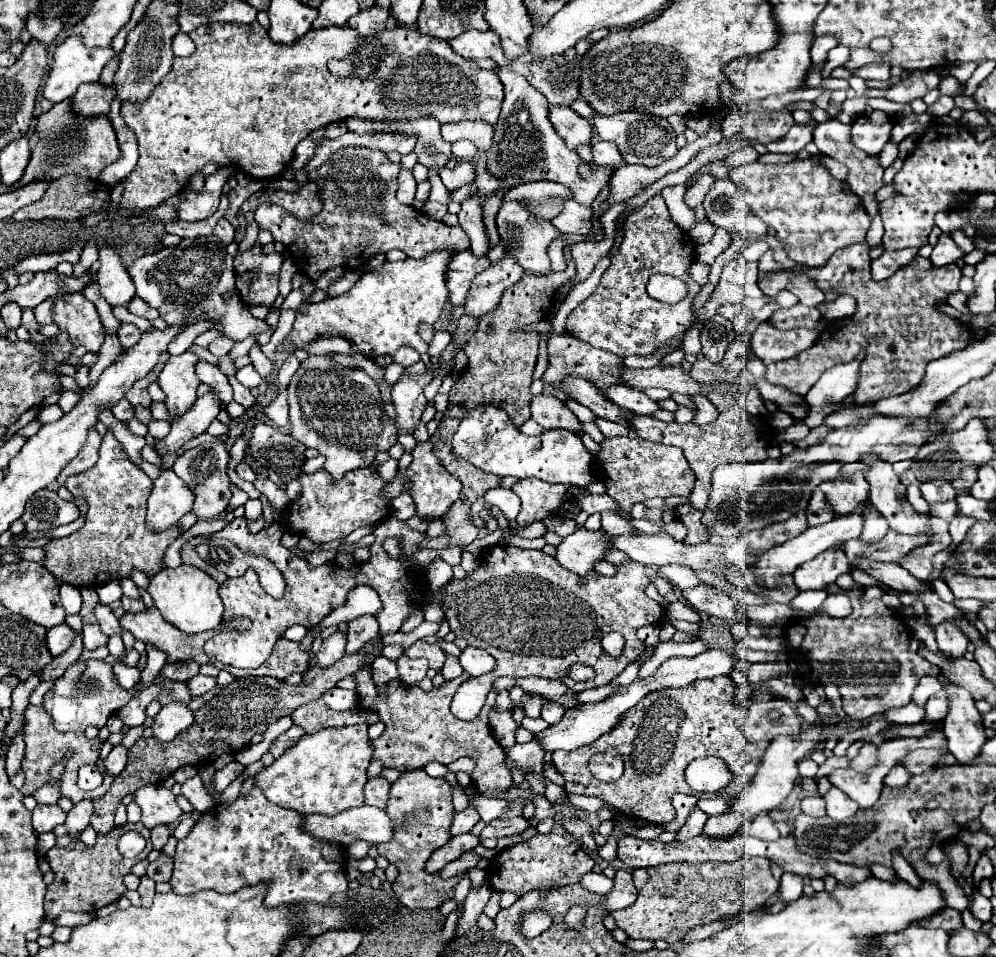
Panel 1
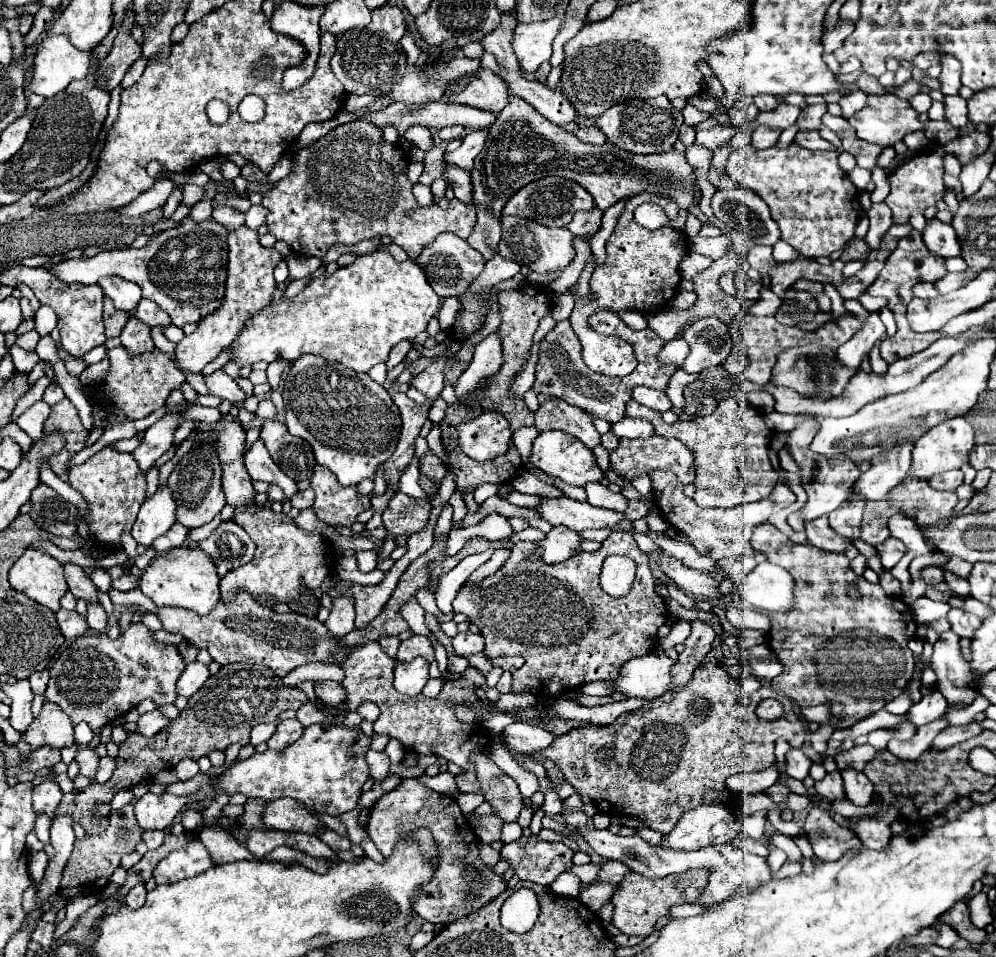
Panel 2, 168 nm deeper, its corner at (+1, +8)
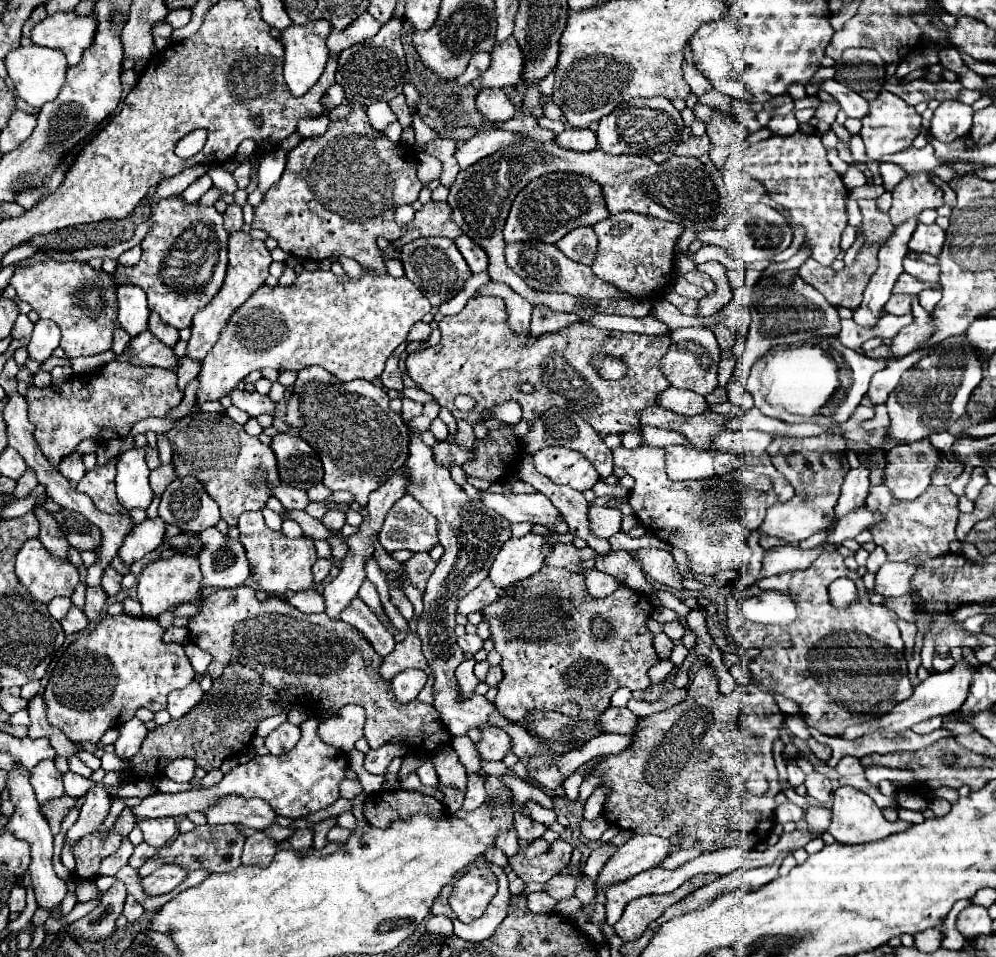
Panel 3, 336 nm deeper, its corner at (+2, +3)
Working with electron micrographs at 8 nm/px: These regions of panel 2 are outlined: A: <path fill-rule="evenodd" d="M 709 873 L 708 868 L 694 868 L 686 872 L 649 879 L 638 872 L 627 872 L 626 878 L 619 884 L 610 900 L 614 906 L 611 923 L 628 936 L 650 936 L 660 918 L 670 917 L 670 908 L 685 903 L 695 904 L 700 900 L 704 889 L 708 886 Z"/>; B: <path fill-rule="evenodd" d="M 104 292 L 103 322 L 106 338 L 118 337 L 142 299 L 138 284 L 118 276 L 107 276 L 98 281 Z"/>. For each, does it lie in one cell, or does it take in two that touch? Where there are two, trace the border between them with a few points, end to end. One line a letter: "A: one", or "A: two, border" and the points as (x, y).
A: one
B: two, border (105, 294), (116, 307), (131, 314)

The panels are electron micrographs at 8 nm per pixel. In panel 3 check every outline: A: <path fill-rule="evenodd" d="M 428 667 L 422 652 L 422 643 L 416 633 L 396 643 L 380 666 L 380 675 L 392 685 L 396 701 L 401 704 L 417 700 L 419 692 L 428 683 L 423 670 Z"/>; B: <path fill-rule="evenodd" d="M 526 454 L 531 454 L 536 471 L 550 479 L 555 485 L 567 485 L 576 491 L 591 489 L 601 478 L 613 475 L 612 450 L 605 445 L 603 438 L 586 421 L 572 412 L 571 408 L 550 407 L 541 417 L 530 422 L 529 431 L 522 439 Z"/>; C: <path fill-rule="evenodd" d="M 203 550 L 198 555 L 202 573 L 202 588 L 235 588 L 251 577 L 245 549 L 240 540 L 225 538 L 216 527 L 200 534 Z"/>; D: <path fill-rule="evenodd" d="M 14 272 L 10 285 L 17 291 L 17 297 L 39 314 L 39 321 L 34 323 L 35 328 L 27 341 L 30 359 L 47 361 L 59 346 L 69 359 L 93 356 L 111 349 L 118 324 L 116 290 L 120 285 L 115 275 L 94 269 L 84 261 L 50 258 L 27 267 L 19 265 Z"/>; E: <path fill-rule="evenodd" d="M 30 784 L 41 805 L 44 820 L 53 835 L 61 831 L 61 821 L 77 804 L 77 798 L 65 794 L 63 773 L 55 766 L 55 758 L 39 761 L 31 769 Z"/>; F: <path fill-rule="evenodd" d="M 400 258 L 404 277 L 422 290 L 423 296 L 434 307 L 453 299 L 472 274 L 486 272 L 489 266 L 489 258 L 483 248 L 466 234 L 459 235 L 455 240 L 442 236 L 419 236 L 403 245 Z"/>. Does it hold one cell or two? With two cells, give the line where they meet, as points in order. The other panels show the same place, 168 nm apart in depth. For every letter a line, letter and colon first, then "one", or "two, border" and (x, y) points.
A: two, border (422, 670), (420, 668), (406, 668), (399, 672), (391, 682)
B: two, border (532, 456), (545, 446), (567, 446), (578, 450), (594, 466), (600, 478)
C: one
D: two, border (39, 319), (50, 319), (58, 327), (61, 336), (59, 339), (60, 345)
E: two, border (65, 795), (63, 794), (56, 799), (49, 799), (40, 804)
F: two, border (454, 240), (453, 242), (472, 273)

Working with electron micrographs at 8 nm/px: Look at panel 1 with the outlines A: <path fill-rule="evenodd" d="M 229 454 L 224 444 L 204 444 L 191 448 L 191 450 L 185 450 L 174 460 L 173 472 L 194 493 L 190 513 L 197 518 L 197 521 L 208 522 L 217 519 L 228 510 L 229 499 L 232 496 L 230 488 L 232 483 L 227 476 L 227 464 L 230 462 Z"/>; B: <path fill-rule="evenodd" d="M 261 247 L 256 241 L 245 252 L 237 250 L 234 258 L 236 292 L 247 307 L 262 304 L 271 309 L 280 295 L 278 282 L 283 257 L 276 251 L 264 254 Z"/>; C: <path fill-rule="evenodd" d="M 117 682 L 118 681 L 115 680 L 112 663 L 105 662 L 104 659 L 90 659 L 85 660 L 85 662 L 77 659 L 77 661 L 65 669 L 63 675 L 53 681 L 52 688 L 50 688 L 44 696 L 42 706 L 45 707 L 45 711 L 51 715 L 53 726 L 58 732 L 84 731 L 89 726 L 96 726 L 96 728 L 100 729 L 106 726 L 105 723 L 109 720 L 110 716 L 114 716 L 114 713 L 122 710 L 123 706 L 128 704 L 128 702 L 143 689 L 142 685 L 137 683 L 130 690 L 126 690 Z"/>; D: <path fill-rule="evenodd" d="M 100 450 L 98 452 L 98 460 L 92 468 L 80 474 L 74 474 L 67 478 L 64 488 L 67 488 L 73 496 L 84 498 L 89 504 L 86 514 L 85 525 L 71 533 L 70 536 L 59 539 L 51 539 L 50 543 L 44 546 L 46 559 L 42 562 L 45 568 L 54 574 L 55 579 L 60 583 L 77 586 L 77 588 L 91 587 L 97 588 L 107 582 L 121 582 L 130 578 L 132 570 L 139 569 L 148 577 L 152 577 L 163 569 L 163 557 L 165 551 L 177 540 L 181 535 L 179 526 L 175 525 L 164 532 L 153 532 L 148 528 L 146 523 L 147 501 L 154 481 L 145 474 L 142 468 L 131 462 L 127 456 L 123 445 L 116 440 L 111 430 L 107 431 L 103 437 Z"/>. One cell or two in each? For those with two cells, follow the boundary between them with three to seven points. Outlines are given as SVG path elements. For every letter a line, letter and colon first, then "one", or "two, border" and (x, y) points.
A: one
B: one
C: one
D: one

